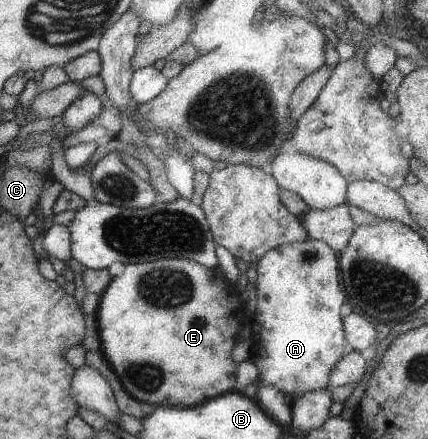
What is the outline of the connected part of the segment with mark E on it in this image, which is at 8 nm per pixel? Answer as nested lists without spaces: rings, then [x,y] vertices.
[[[163,258],[159,261],[151,261],[151,263],[132,263],[126,265],[123,273],[115,276],[106,291],[102,293],[98,310],[94,314],[100,343],[99,349],[109,367],[120,380],[122,387],[135,400],[158,406],[195,407],[195,405],[202,404],[218,395],[226,394],[227,391],[234,391],[237,363],[231,361],[231,349],[235,345],[235,337],[237,337],[237,329],[239,329],[239,317],[235,315],[237,309],[239,309],[239,305],[237,303],[233,305],[231,287],[225,283],[219,267],[209,269],[209,267],[203,267],[199,263],[193,263],[193,261],[183,258]]]

